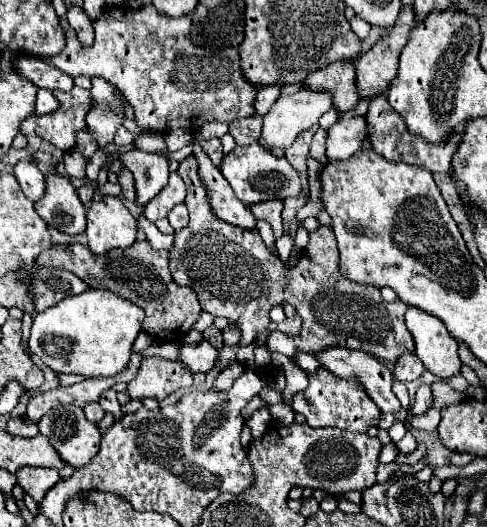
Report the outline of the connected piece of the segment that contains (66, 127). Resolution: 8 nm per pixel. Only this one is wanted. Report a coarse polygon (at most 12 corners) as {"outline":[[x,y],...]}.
{"outline":[[82,87],[54,91],[58,109],[28,117],[22,135],[70,151],[94,99]]}

